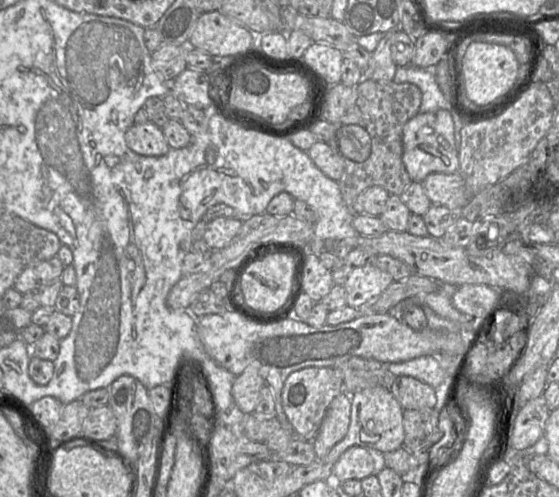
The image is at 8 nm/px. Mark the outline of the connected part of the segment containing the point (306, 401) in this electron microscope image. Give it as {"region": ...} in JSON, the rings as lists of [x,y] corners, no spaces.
{"region":[[[306,367],[289,374],[282,388],[281,405],[293,428],[294,436],[312,441],[319,430],[328,406],[342,391],[341,373],[336,368]]]}

